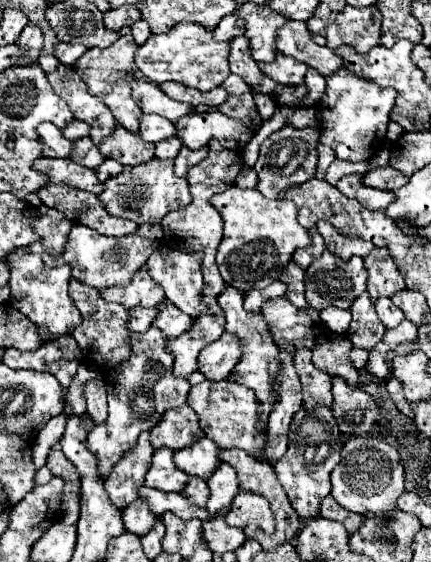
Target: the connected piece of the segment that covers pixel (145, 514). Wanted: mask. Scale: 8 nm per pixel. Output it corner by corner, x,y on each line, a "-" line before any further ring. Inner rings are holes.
138,498
122,510
122,520
124,520
126,532
144,536
146,532
150,532
150,528
154,526
154,520
158,518
154,518
154,514
150,514
150,510
146,508
146,500

